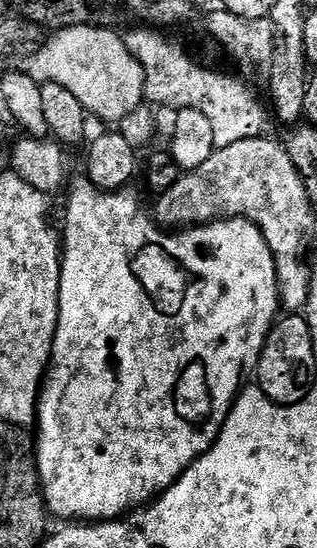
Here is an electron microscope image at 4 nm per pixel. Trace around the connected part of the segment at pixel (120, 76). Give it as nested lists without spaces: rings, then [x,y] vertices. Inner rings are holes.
[[[102,25],[74,26],[56,30],[42,48],[26,59],[25,72],[34,82],[59,84],[83,105],[92,118],[117,124],[129,112],[144,105],[145,74],[139,61],[129,52],[122,37]]]

